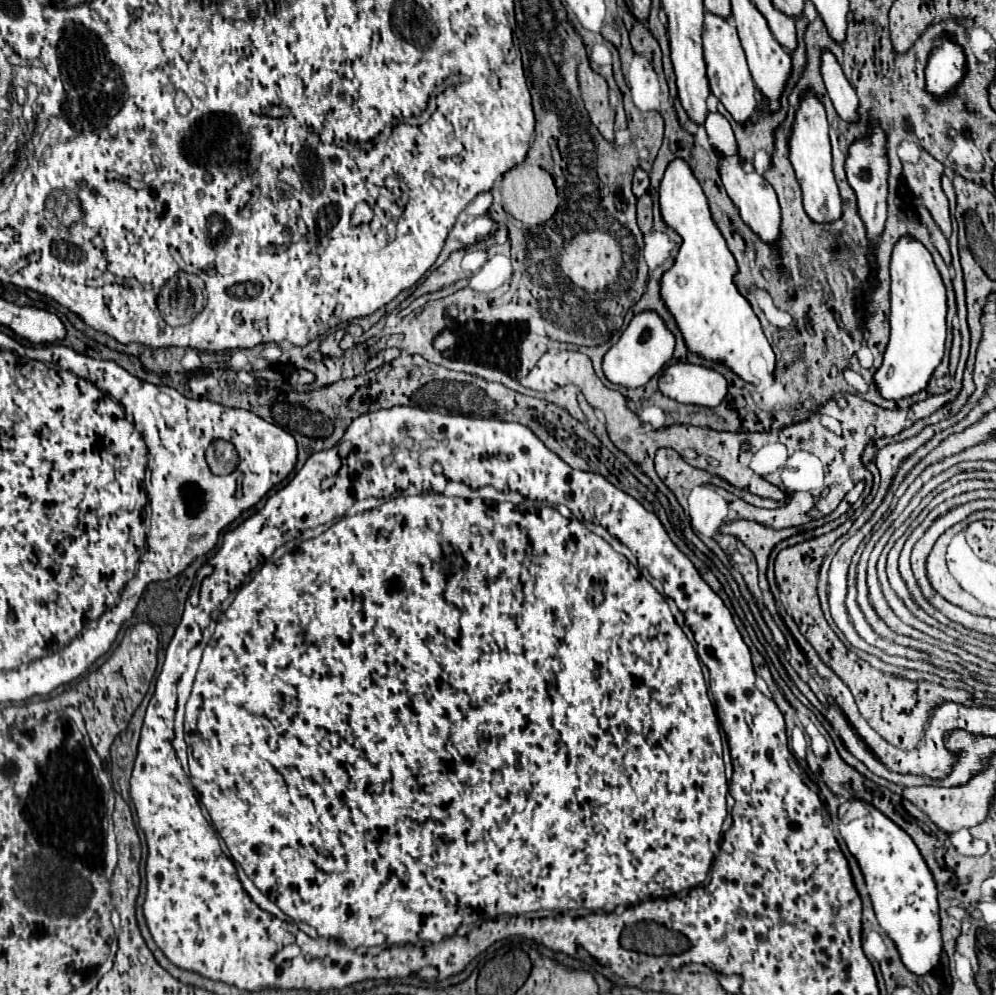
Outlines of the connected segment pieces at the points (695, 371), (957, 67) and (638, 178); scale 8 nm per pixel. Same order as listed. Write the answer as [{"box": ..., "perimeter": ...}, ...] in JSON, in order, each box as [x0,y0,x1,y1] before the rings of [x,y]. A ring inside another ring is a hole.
[{"box":[659,363,727,407],"perimeter":[[[675,363],[663,371],[659,389],[679,403],[717,407],[727,395],[727,379],[711,367]]]},{"box":[925,39,965,97],"perimeter":[[[945,39],[939,47],[933,49],[929,57],[929,63],[925,69],[927,91],[937,97],[951,91],[963,77],[963,71],[965,71],[963,65],[965,65],[965,57],[961,49],[957,49]]]},{"box":[633,169,649,197],"perimeter":[[[637,169],[635,177],[633,177],[633,193],[635,193],[635,197],[641,197],[647,191],[649,191],[649,175],[643,169]]]}]

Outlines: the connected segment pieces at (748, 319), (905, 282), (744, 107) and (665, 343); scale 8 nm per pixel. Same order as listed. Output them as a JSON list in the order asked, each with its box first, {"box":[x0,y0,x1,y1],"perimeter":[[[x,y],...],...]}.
[{"box":[659,159,775,385],"perimeter":[[[673,159],[667,165],[659,195],[663,221],[683,237],[675,265],[661,279],[661,297],[665,305],[673,313],[689,351],[725,363],[741,379],[757,385],[759,377],[755,375],[755,359],[763,359],[765,367],[773,371],[775,353],[763,335],[761,323],[749,301],[733,285],[737,263],[711,219],[707,197],[689,163]]]},{"box":[873,235,945,401],"perimeter":[[[911,235],[899,237],[891,255],[891,339],[883,363],[873,375],[881,397],[897,401],[927,387],[945,351],[945,313],[945,287],[931,253],[919,239]]]},{"box":[703,13,757,123],"perimeter":[[[705,13],[705,25],[703,25],[703,53],[707,63],[707,77],[709,87],[713,95],[725,105],[725,109],[733,115],[735,121],[745,123],[757,109],[755,101],[755,81],[747,69],[745,53],[741,49],[741,41],[737,37],[737,29],[731,19],[719,17],[715,13]]]},{"box":[603,309,675,387],"perimeter":[[[645,309],[631,319],[621,339],[607,351],[603,357],[603,371],[611,383],[623,387],[643,387],[673,357],[673,349],[675,335],[669,331],[667,323],[655,311]]]}]

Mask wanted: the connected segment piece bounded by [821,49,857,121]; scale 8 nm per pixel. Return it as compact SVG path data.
M829 49L821 51L821 75L827 87L827 93L837 109L837 113L845 121L855 121L857 119L857 95L849 81L845 79L835 55Z

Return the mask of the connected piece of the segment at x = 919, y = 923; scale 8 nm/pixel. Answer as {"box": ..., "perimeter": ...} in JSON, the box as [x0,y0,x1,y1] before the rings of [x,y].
{"box":[839,805,941,975],"perimeter":[[[867,805],[867,809],[869,815],[839,825],[841,837],[861,867],[881,929],[897,945],[905,967],[915,975],[925,975],[939,963],[941,955],[939,907],[933,875],[913,839],[875,807]]]}

